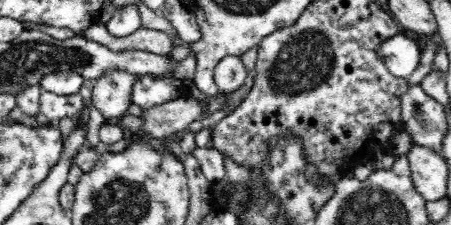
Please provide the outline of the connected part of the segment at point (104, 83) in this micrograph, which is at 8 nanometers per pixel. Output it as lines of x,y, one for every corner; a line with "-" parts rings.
110,70
94,82
92,104
104,119
126,114
132,105
132,89
137,79
126,70

